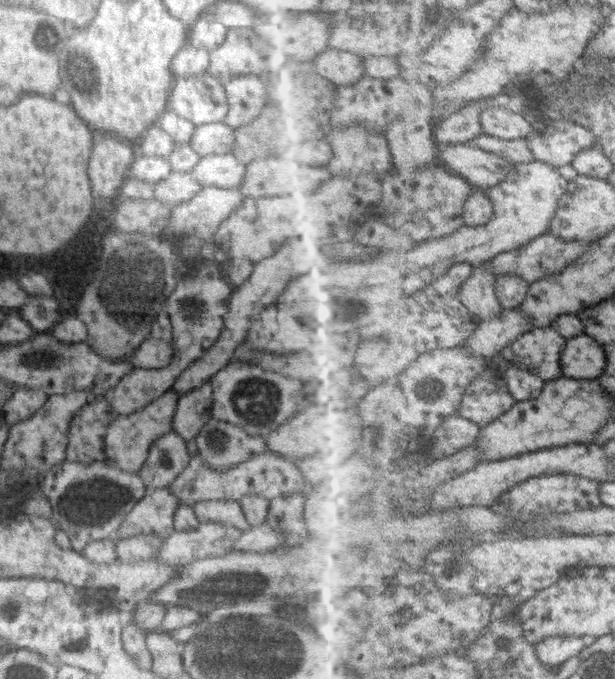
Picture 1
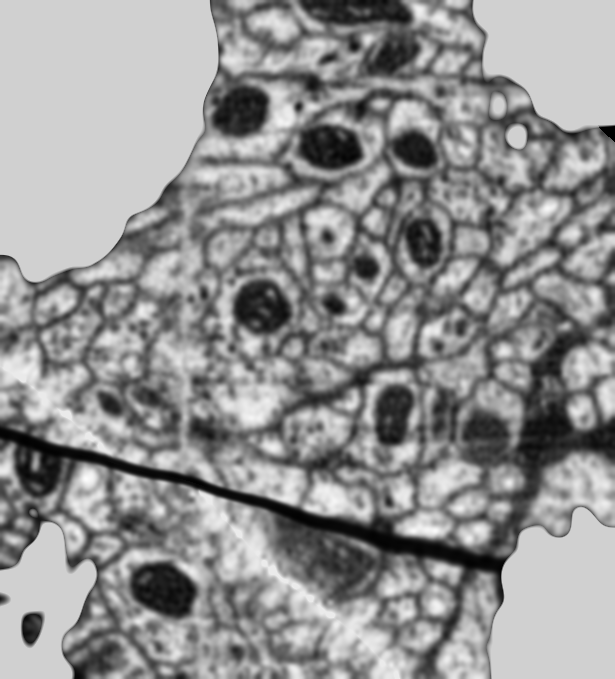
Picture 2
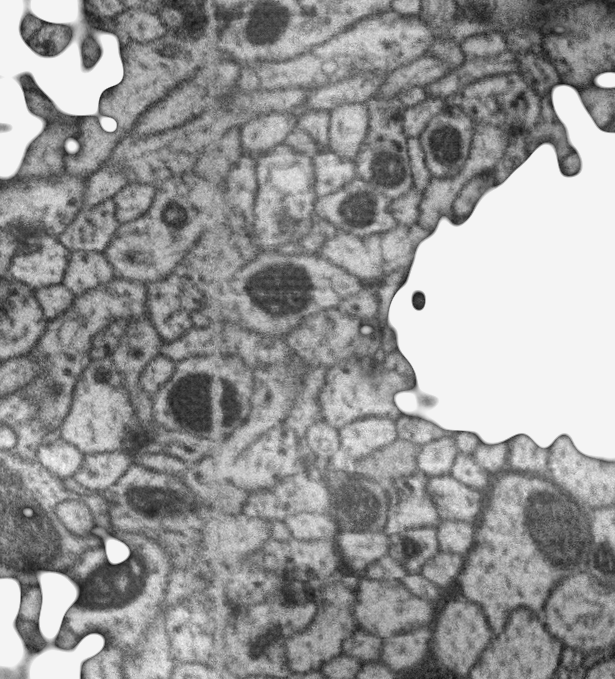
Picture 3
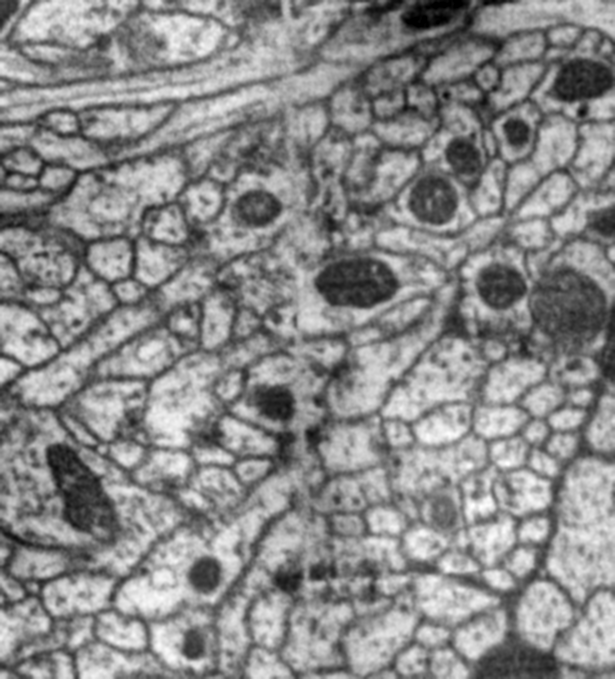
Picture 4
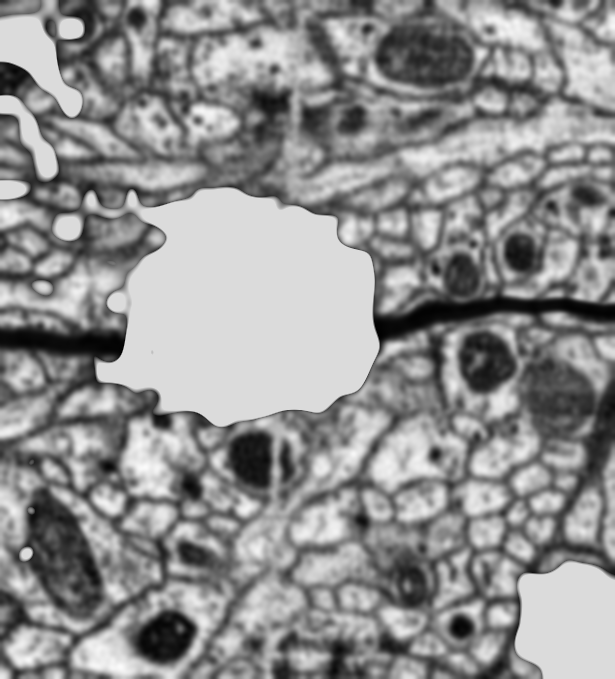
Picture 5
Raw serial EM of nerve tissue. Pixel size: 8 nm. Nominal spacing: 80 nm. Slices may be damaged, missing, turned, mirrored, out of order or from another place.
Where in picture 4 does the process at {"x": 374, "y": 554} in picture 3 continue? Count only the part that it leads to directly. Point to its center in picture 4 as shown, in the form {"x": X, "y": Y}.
{"x": 422, "y": 543}

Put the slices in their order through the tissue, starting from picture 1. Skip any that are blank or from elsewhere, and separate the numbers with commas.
1, 4, 5, 3, 2

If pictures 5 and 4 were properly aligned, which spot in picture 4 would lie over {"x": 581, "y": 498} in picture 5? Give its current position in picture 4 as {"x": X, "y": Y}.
{"x": 606, "y": 411}

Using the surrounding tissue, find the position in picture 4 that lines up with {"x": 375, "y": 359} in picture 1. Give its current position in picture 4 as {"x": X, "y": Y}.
{"x": 311, "y": 233}

